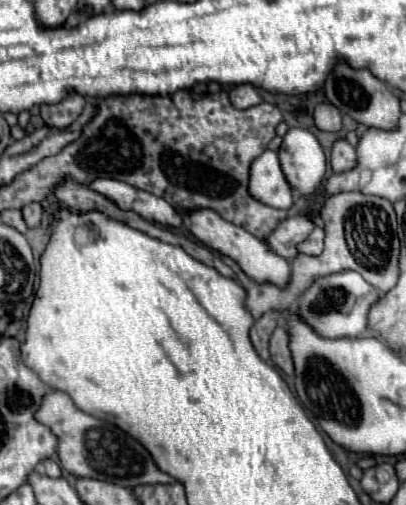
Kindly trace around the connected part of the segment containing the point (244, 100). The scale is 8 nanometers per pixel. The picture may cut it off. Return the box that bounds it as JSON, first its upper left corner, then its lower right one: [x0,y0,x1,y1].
[229,84,261,110]

